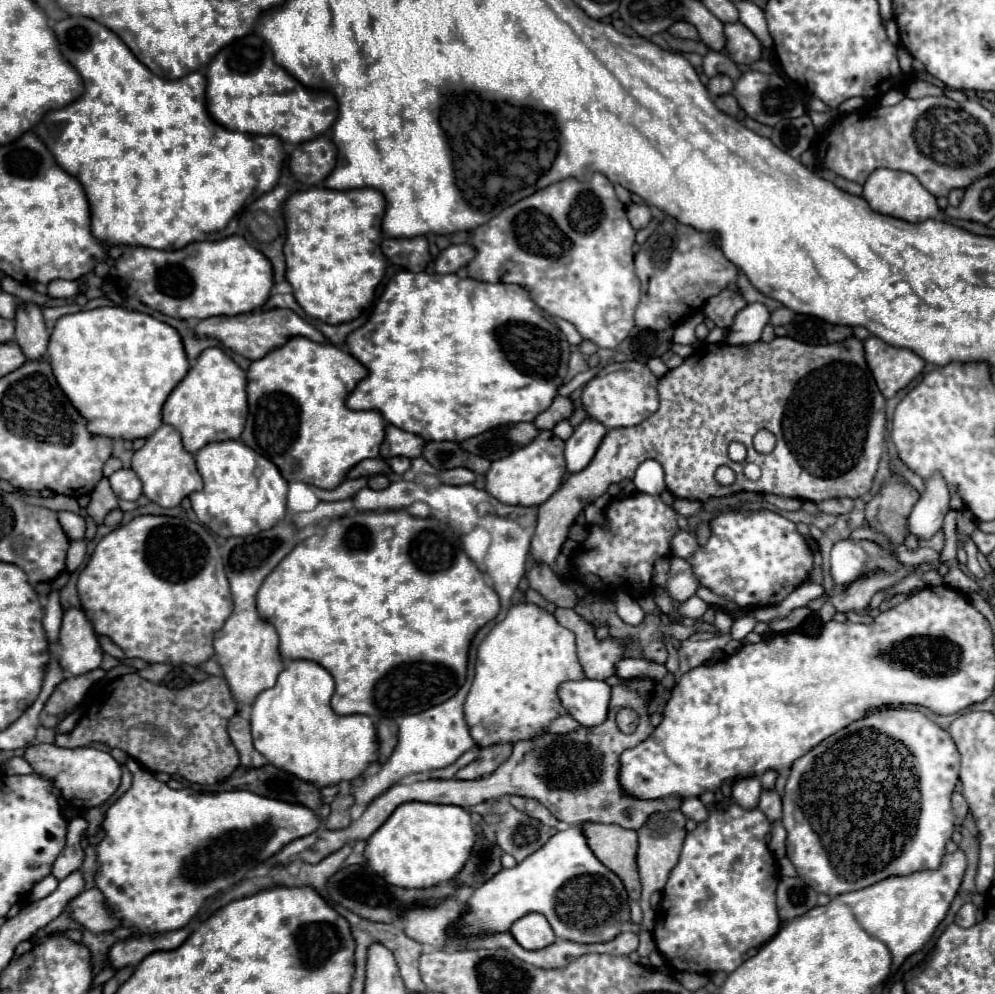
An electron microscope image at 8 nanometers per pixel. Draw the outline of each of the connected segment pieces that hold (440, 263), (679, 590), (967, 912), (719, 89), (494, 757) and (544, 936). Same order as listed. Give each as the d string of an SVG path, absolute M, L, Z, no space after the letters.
M462 243L462 245L450 245L446 247L438 259L434 261L436 273L456 273L460 267L468 265L468 261L474 257L474 247Z
M674 557L672 559L672 569L668 577L666 591L670 589L670 597L676 601L686 601L698 591L698 579L694 577L694 571L690 569L690 563L686 559Z
M966 903L960 907L960 911L956 913L956 925L960 927L972 927L976 923L976 907L974 903Z
M716 75L716 77L712 77L710 83L708 83L708 91L710 91L712 97L726 95L726 93L732 91L732 87L734 87L734 81L732 81L730 77L726 77L726 75Z
M512 743L482 747L476 761L472 761L464 769L460 769L454 777L456 779L480 779L480 777L492 773L494 769L498 769L510 757L510 753L512 753Z
M528 913L520 917L510 927L510 933L516 939L516 943L522 945L526 951L538 951L556 941L550 923L540 913Z

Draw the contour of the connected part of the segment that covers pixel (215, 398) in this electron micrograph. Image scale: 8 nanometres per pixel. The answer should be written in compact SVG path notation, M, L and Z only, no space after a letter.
M208 347L200 353L188 375L176 385L164 403L164 423L176 427L182 435L184 449L196 453L212 441L240 439L242 425L246 423L246 373L220 349Z

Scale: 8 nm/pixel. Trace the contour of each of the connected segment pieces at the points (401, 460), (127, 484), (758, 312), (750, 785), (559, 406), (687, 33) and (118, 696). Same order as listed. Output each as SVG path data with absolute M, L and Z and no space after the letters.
M390 457L390 459L386 459L386 463L396 475L404 475L410 469L410 459L406 459L406 457Z
M120 469L112 473L108 479L110 479L114 493L120 499L136 501L142 495L142 481L138 481L138 475L132 469Z
M752 303L746 305L742 311L736 313L732 327L726 331L726 341L728 345L752 345L760 341L762 329L768 323L770 313L762 303Z
M742 777L742 779L736 779L734 785L732 785L732 797L734 801L744 807L744 809L752 809L758 805L758 797L760 797L760 791L762 791L762 785L760 785L760 779L758 777Z
M556 397L554 403L550 405L550 409L546 409L544 413L540 413L532 423L536 429L554 429L556 423L568 419L572 415L572 403L566 397Z
M678 21L678 23L670 25L670 27L668 27L668 33L670 33L672 37L678 37L678 39L696 39L696 29L694 29L694 25L690 25L690 23L686 23L686 21Z
M124 675L120 677L118 687L108 695L108 699L100 707L92 707L70 733L56 735L54 745L68 749L88 747L92 743L118 747L152 773L162 771L168 775L180 775L190 783L212 785L224 781L240 765L240 755L226 731L226 725L230 717L236 715L236 711L238 705L224 677L208 677L206 681L192 683L184 689L166 689L164 685L142 679L140 675Z

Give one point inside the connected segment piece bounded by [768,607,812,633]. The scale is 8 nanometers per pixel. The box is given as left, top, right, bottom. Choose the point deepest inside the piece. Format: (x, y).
(795, 618)

